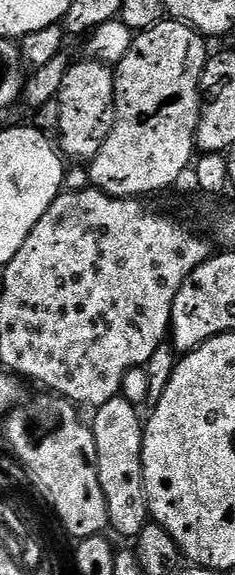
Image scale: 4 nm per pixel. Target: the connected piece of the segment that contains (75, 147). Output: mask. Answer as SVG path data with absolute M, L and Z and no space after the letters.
M82 58L67 69L62 87L56 95L59 121L55 131L61 134L59 151L62 156L92 161L99 149L103 149L103 141L107 141L115 121L113 106L116 80L114 68L105 63L96 63L93 59Z

